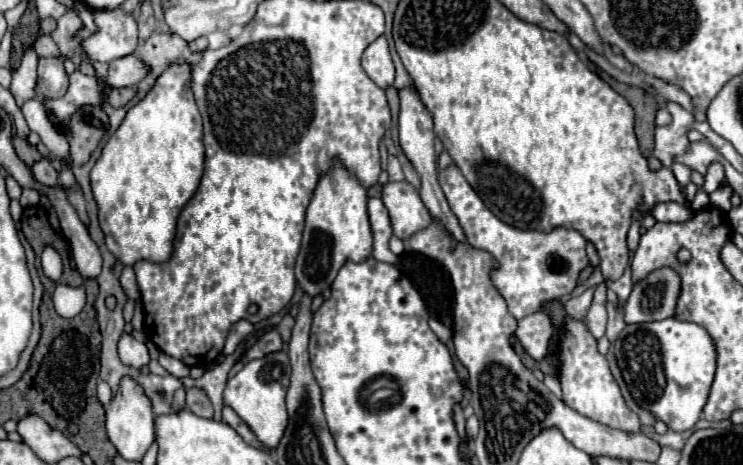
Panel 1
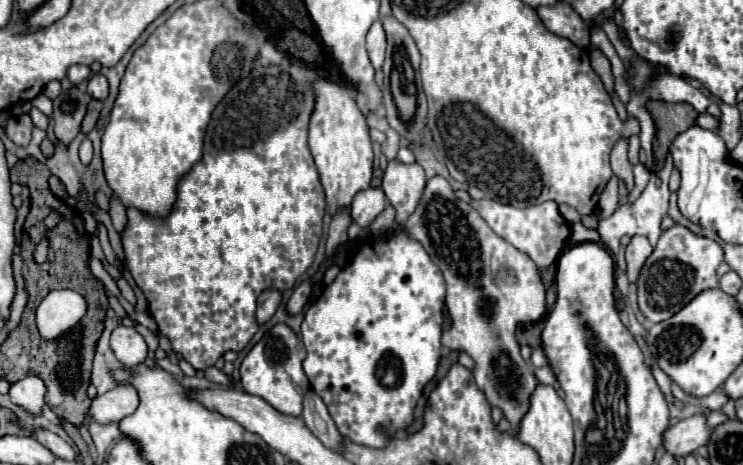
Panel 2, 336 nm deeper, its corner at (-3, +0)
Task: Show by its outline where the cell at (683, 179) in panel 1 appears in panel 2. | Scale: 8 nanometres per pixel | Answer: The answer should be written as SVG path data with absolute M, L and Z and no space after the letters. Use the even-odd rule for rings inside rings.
M672 225L658 239L656 249L646 259L638 277L638 305L646 319L660 323L676 315L704 289L718 287L716 269L722 263L722 249L708 237L698 237L682 225Z

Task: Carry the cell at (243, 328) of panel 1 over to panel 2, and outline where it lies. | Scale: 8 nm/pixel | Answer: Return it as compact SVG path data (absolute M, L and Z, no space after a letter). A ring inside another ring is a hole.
M266 289L260 297L258 297L258 311L256 311L256 317L258 317L258 323L266 323L276 307L280 305L282 301L282 293L278 289Z

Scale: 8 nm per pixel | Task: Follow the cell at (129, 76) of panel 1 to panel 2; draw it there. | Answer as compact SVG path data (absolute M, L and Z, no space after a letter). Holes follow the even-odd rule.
M92 75L90 79L88 79L88 95L92 97L92 99L106 99L108 97L108 81L106 81L106 77L104 75Z

